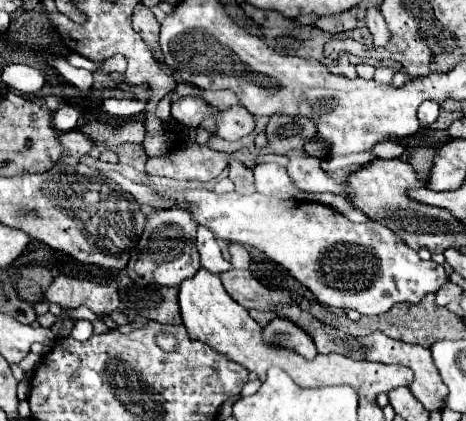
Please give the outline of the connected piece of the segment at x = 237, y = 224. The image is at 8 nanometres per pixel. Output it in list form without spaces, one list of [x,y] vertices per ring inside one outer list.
[[[168,189],[160,193],[172,195],[178,201],[192,203],[194,205],[194,209],[190,209],[192,217],[198,221],[198,225],[204,225],[216,237],[230,243],[236,241],[242,245],[256,247],[268,259],[280,263],[284,269],[290,271],[294,279],[306,285],[316,295],[316,299],[326,307],[356,309],[362,315],[380,315],[380,313],[386,313],[396,303],[416,305],[422,301],[424,295],[438,293],[450,281],[442,265],[434,261],[422,261],[418,253],[410,249],[406,243],[402,243],[400,237],[388,227],[380,225],[378,221],[352,223],[342,213],[322,203],[296,201],[296,199],[280,201],[280,199],[268,199],[266,195],[260,195],[260,193],[254,193],[250,197],[240,197],[236,193],[216,195],[214,191],[206,191],[206,189],[192,189],[192,191]]]

